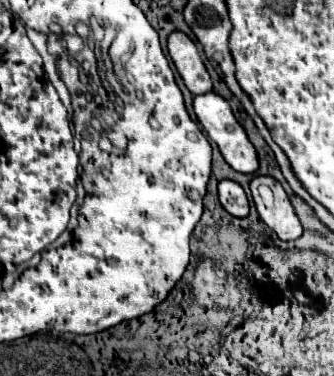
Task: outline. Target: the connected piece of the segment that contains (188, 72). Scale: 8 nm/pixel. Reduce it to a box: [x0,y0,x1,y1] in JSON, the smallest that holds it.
[169,32,213,94]

